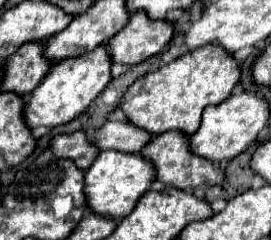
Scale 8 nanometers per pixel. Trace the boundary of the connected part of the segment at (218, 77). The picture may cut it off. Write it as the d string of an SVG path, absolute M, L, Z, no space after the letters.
M196 48L194 52L182 54L170 64L138 78L122 96L120 108L132 124L150 134L162 134L168 130L194 134L200 126L204 108L224 102L238 82L240 62L232 54L226 56L222 48Z

